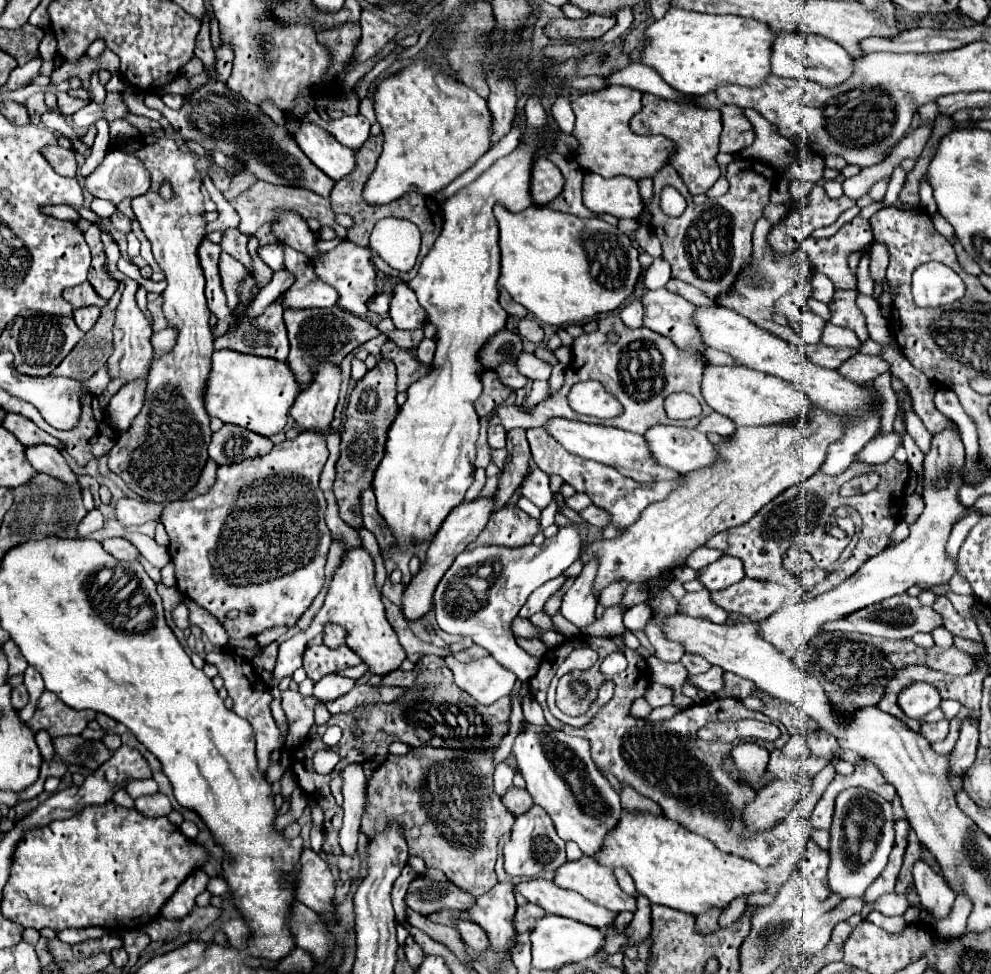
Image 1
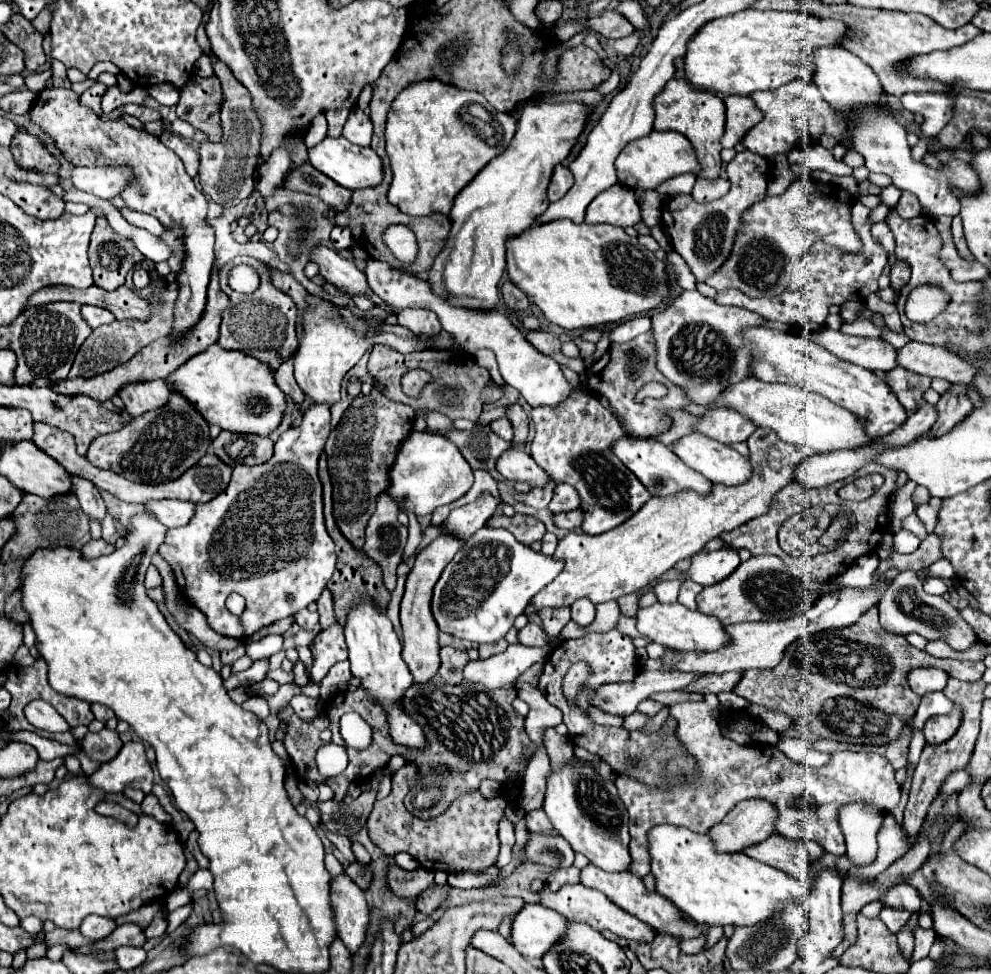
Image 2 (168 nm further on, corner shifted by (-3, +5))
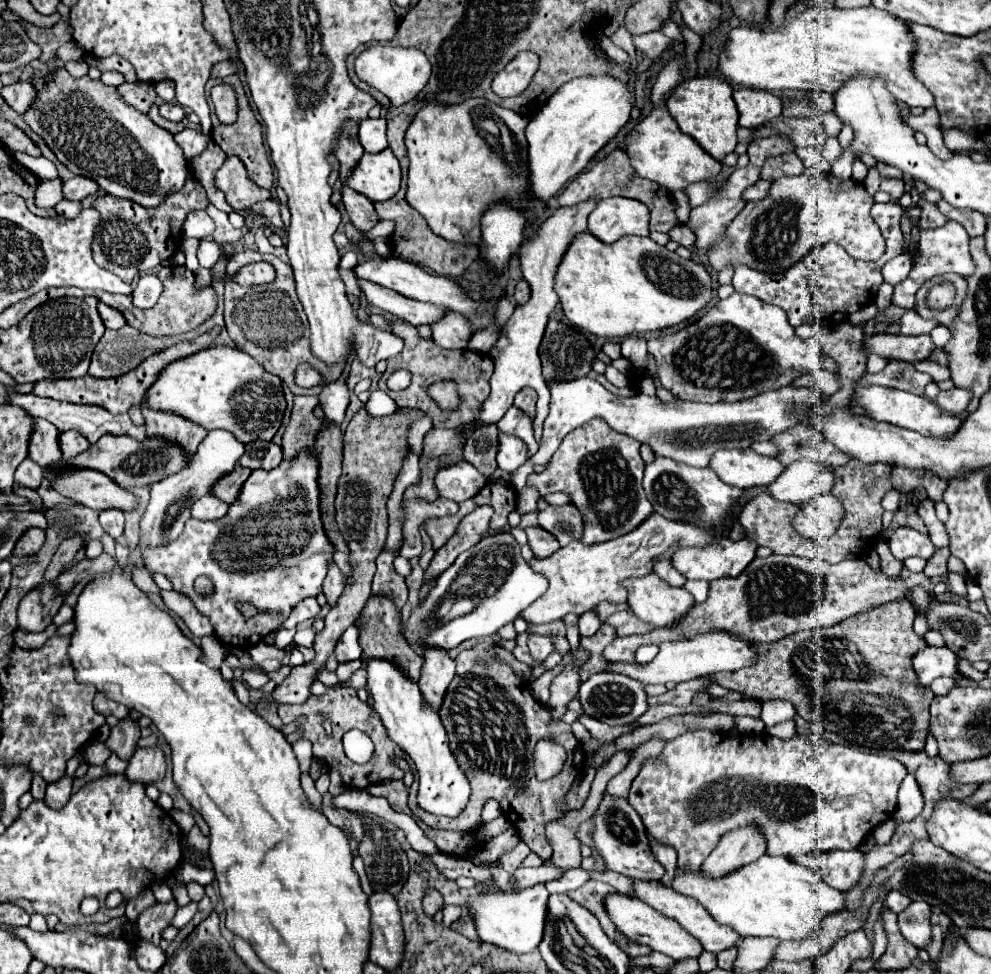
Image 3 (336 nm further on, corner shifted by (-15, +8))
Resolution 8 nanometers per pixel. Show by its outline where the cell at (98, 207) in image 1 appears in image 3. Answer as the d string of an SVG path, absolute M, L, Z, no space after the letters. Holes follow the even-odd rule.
M62 200L62 202L58 202L56 204L56 208L54 208L60 216L64 216L64 218L74 218L74 216L78 216L80 214L80 210L82 210L82 206L80 206L80 202L70 202L70 200Z

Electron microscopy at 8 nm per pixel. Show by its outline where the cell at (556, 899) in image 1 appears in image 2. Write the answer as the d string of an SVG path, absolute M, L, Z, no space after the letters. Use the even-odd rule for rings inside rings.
M544 883L542 889L538 891L538 895L540 895L540 905L544 905L548 909L554 909L554 911L562 913L564 917L572 919L572 921L586 923L586 925L590 925L596 931L606 931L608 929L608 931L612 931L612 933L616 933L620 937L642 941L642 943L648 943L648 941L654 939L654 933L652 933L652 929L646 923L640 923L640 919L632 917L630 913L626 913L624 909L614 905L604 893L600 893L596 889L590 889L590 887L584 887L584 885L576 883L576 885L562 885L558 891L552 891Z

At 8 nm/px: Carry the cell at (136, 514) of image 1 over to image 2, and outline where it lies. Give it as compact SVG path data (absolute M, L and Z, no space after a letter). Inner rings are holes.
M164 499L164 501L150 501L144 505L148 513L152 513L160 523L166 527L180 527L190 521L194 515L194 503L178 501L178 499Z

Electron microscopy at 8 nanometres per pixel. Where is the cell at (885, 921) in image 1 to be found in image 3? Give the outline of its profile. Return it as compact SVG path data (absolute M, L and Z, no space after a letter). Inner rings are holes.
M912 902L902 914L898 914L898 926L902 936L916 948L924 948L932 940L930 916L932 916L932 910L928 902Z

